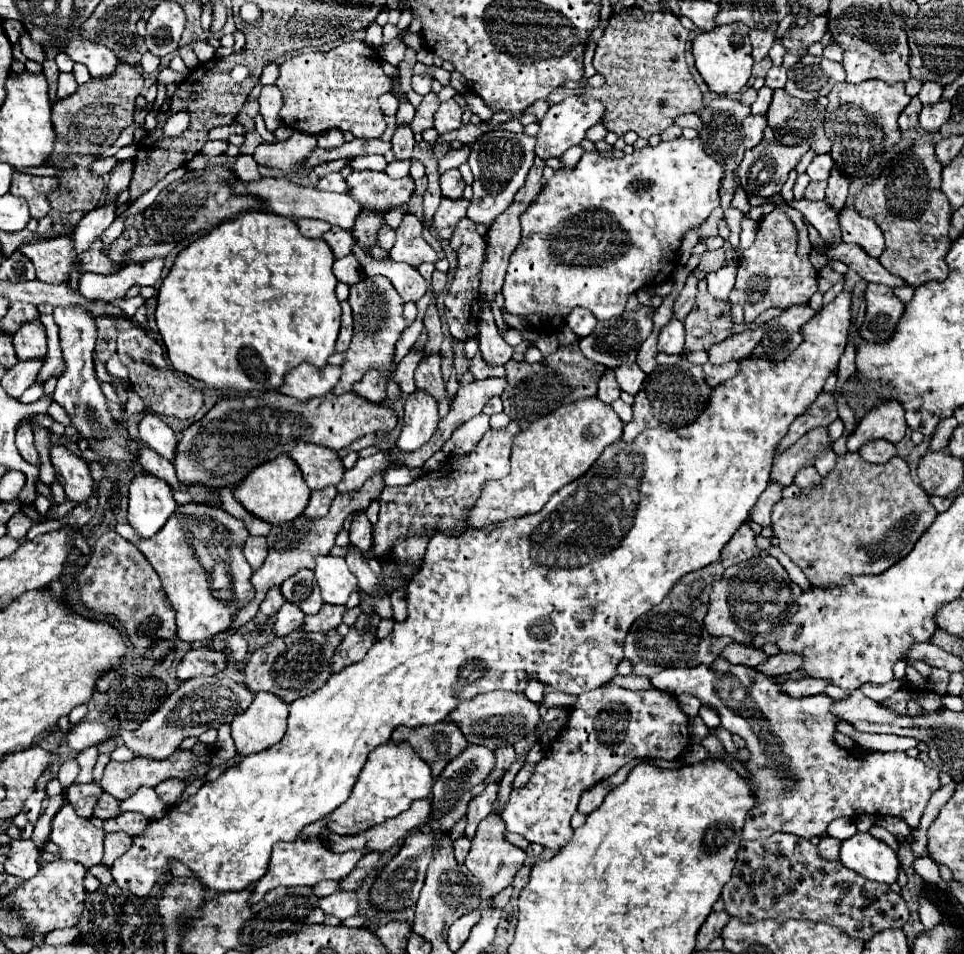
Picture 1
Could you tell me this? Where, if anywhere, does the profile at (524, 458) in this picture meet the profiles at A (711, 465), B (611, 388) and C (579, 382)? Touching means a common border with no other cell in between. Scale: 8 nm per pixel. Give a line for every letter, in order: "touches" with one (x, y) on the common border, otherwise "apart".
A: touches (550, 497)
B: touches (602, 400)
C: touches (561, 406)

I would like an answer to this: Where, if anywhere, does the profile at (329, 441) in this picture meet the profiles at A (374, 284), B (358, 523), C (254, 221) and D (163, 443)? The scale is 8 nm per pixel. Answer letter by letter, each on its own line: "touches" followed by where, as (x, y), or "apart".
A: touches (341, 393)
B: apart
C: touches (265, 391)
D: touches (176, 448)

